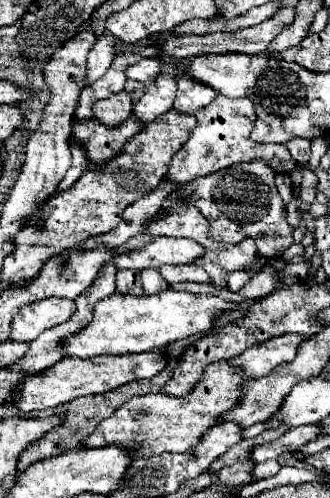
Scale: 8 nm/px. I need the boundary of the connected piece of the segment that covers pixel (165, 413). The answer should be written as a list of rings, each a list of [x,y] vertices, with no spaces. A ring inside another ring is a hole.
[[[222,360],[210,364],[196,384],[196,388],[184,398],[174,398],[166,394],[146,394],[134,396],[122,408],[118,408],[110,418],[102,420],[102,424],[94,430],[88,440],[82,442],[86,448],[100,448],[106,444],[126,446],[134,458],[148,458],[162,452],[186,452],[198,444],[198,440],[216,424],[222,424],[222,412],[234,408],[238,404],[238,388],[242,388],[246,380],[242,376],[234,376],[234,368],[230,368],[230,360]]]

